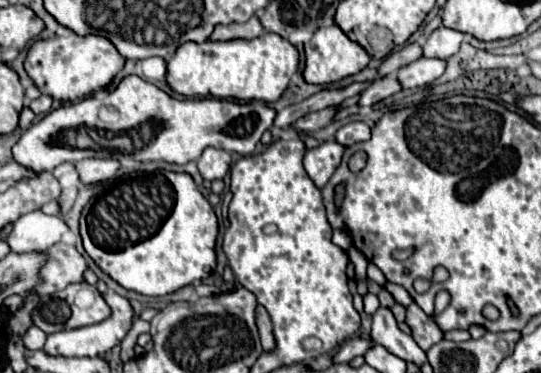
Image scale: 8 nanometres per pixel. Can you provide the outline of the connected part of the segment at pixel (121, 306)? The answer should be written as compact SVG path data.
M108 295L108 305L112 309L112 315L108 319L104 319L102 323L96 323L96 325L86 325L86 327L78 327L78 329L70 329L70 331L58 331L54 335L48 335L46 337L46 343L44 343L44 351L48 355L62 355L62 357L100 357L104 353L108 353L114 345L118 345L130 325L132 325L132 307L128 303L128 299L120 297L120 295Z

